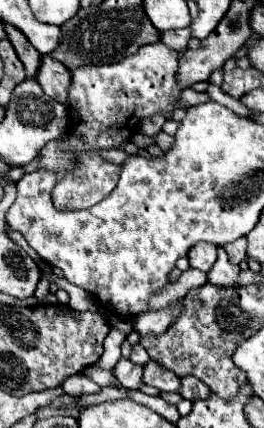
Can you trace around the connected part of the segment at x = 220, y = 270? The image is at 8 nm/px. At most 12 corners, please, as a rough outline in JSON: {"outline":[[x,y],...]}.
{"outline":[[223,247],[207,273],[213,285],[235,287],[239,267],[231,265]]}

